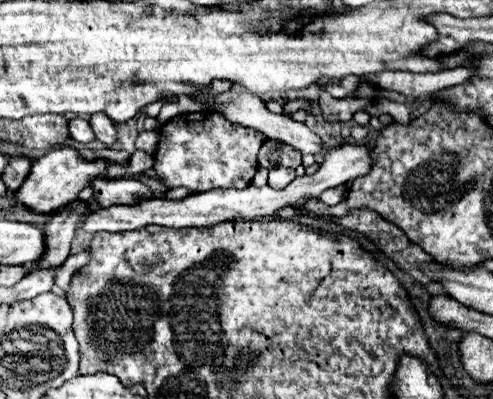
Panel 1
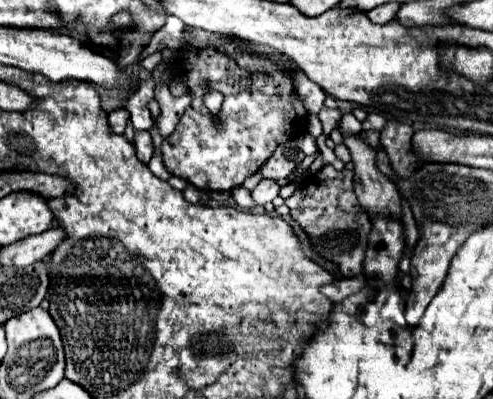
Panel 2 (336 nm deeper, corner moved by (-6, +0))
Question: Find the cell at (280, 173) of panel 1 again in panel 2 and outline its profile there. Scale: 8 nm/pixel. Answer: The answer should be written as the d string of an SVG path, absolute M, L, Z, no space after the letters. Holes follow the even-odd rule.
M262 180L262 182L250 192L250 196L252 196L254 204L264 206L264 204L272 202L272 200L278 196L278 190L280 190L280 186L278 186L274 180Z

